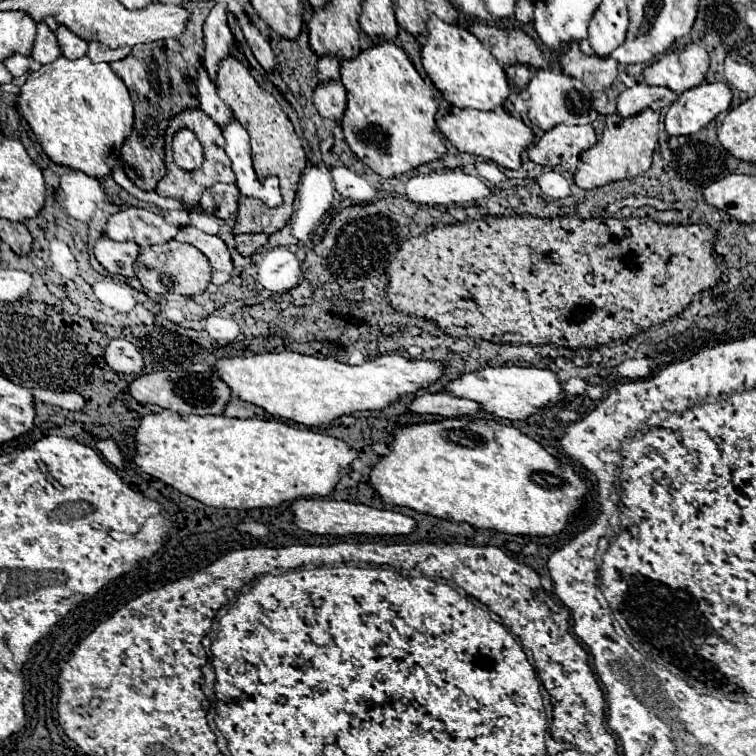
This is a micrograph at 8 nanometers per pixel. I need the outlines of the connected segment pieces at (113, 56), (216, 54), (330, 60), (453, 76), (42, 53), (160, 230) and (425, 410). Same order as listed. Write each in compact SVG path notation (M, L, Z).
M90 42L90 50L88 50L88 58L92 62L116 62L116 60L122 60L126 58L130 52L130 48L118 48L118 50L112 50L104 44L98 44L98 42Z
M216 4L204 22L204 66L210 78L216 82L216 68L234 46L234 36L228 26L226 4Z
M322 56L318 62L318 78L320 80L338 80L340 78L340 58Z
M430 16L426 44L422 46L422 66L434 86L442 96L458 108L476 108L476 110L494 110L504 104L508 98L510 86L506 80L504 68L496 62L488 48L472 36L466 28L456 24L446 24L436 16Z
M38 22L38 32L36 32L34 48L32 48L32 58L40 64L50 64L60 54L62 52L60 52L60 46L58 46L56 34L44 22Z
M128 206L108 220L106 234L116 242L136 242L138 246L164 244L176 236L178 228L170 226L160 214L146 208Z
M440 392L440 394L416 396L412 402L408 402L408 410L414 414L438 414L444 418L458 418L458 416L476 414L480 406L476 402L454 398Z

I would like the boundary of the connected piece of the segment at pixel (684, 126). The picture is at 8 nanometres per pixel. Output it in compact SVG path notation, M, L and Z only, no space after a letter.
M700 84L678 96L666 112L666 132L670 136L688 136L712 122L732 104L732 92L726 84Z

